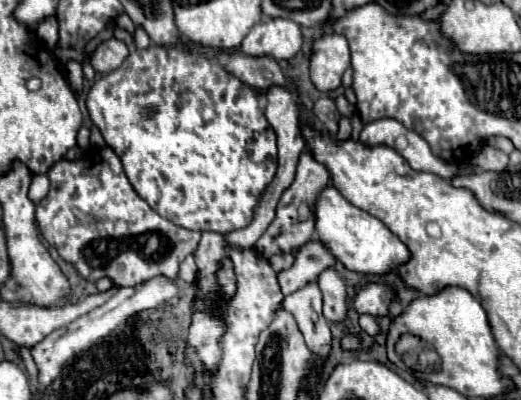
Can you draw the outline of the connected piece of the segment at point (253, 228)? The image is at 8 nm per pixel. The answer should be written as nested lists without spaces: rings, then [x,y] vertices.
[[[271,87],[267,91],[267,107],[265,107],[265,117],[269,121],[269,125],[273,127],[275,135],[277,135],[277,149],[279,149],[279,161],[277,161],[277,173],[273,177],[273,181],[267,185],[265,193],[261,195],[257,207],[255,207],[255,213],[253,213],[253,221],[243,227],[243,229],[237,229],[237,231],[231,231],[225,235],[225,243],[229,249],[253,249],[253,245],[257,243],[257,239],[265,233],[265,229],[269,227],[269,221],[273,221],[275,217],[275,207],[277,207],[277,201],[281,197],[281,193],[293,183],[293,177],[295,177],[295,169],[297,169],[297,163],[299,163],[299,157],[301,153],[305,151],[305,139],[301,137],[301,129],[299,129],[299,97],[297,97],[297,91],[295,89],[287,89],[287,87]]]

